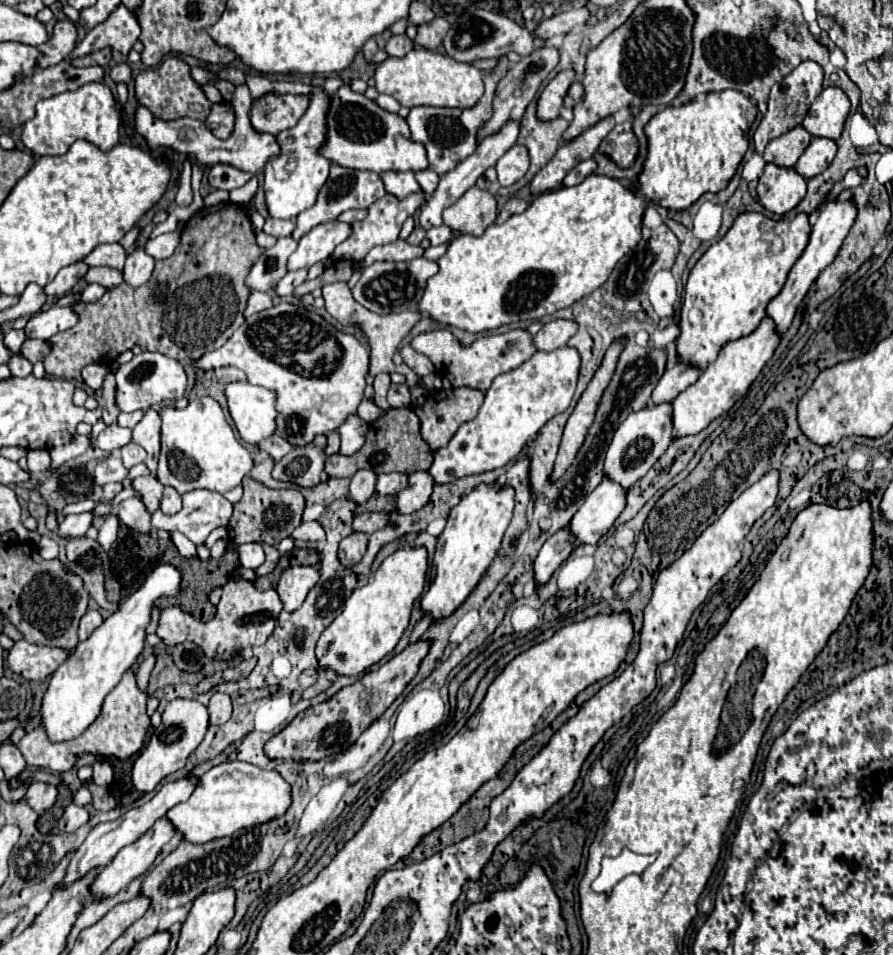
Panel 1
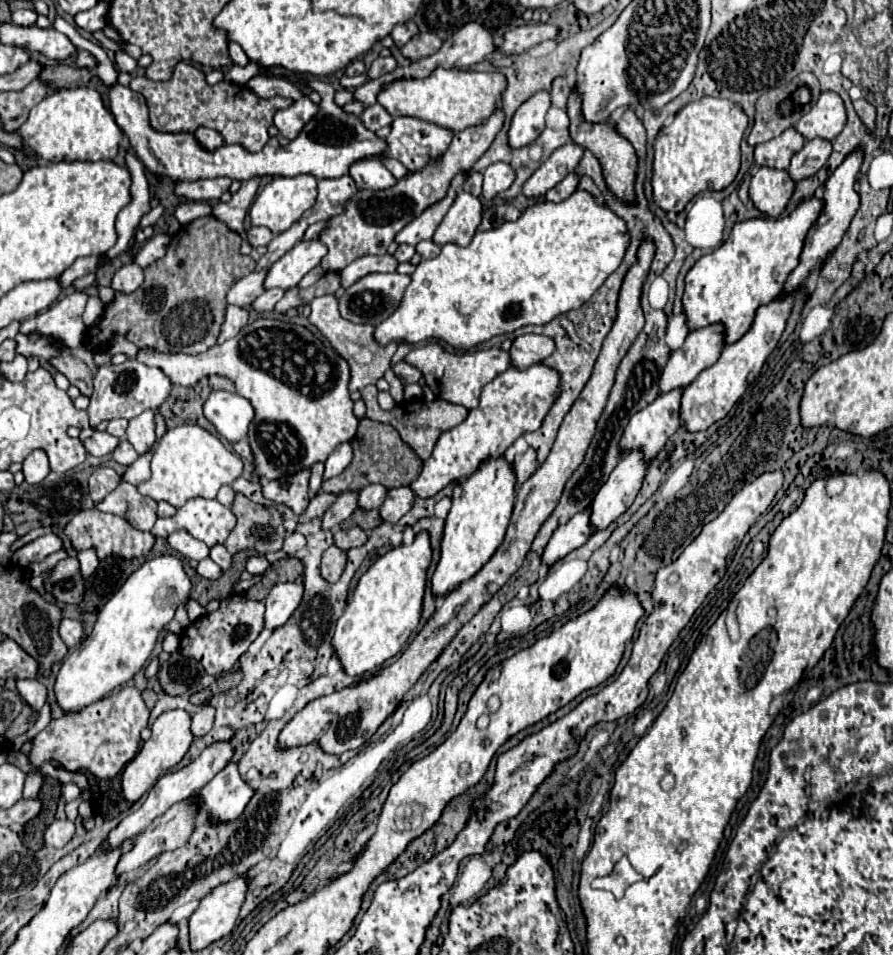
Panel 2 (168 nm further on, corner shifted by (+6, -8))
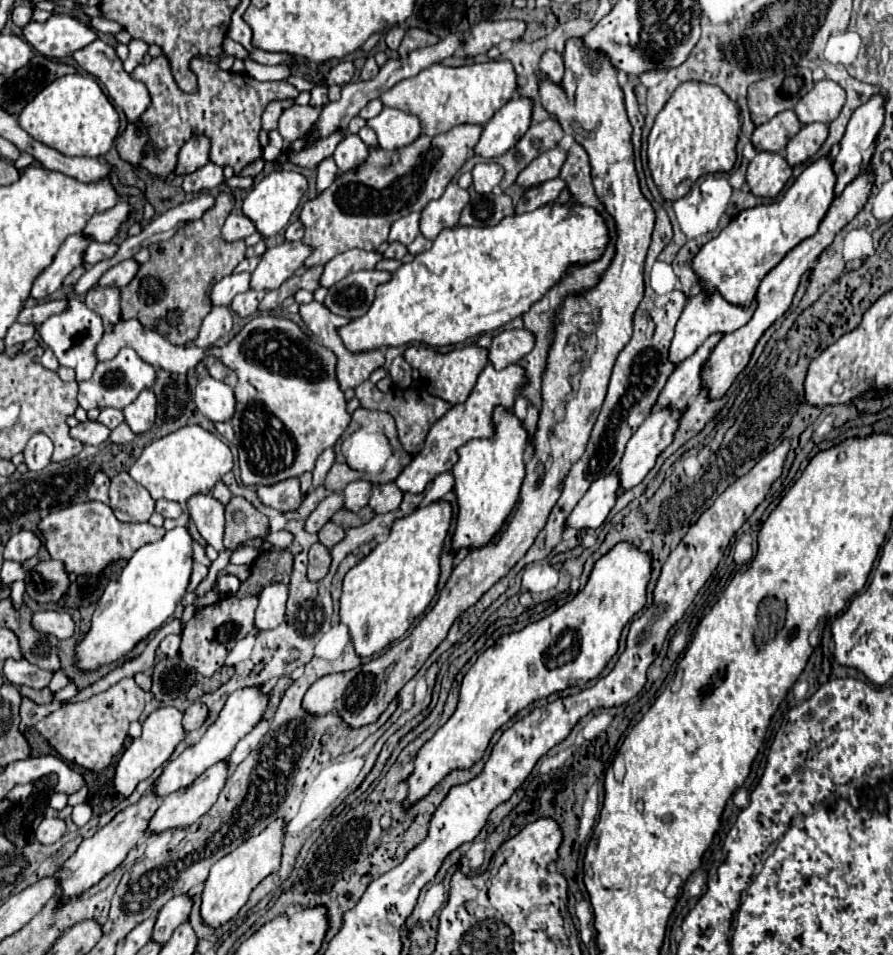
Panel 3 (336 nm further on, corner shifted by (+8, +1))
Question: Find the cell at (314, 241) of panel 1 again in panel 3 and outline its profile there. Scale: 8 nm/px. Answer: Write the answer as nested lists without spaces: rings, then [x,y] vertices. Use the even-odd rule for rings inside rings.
[[[285,241],[265,251],[263,261],[257,265],[251,277],[251,289],[277,289],[287,281],[311,255],[313,247],[303,241]]]

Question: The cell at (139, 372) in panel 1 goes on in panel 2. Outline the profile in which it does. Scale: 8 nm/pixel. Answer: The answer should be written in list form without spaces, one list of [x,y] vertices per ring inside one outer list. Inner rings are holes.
[[[125,360],[123,364],[111,364],[99,368],[95,380],[93,380],[93,394],[91,402],[87,406],[91,428],[95,428],[101,420],[113,420],[113,418],[135,418],[143,410],[157,410],[165,398],[171,392],[171,380],[159,370],[151,368],[147,364],[141,364],[137,360]]]

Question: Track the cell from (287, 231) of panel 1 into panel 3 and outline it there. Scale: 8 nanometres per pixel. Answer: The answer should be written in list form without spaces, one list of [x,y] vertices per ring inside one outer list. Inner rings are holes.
[[[229,215],[225,225],[223,225],[223,231],[221,231],[221,237],[225,241],[237,241],[237,239],[245,239],[249,235],[253,235],[257,229],[253,225],[253,221],[245,215]]]

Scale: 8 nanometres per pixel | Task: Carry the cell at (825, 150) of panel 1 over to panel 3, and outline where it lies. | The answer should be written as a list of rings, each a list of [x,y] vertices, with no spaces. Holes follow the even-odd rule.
[[[811,123],[811,125],[803,125],[801,131],[789,141],[789,145],[785,147],[785,159],[791,167],[805,163],[807,159],[811,159],[821,145],[827,139],[827,125],[825,123]]]

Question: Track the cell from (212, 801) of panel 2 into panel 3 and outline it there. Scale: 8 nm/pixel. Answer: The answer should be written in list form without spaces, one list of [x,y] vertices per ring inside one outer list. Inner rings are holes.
[[[261,721],[247,737],[243,737],[243,739],[237,743],[237,747],[233,749],[233,753],[225,759],[225,763],[229,765],[229,769],[237,767],[237,765],[257,747],[257,743],[259,743],[261,737],[267,733],[267,729],[269,729],[269,723],[267,723],[267,721]]]

